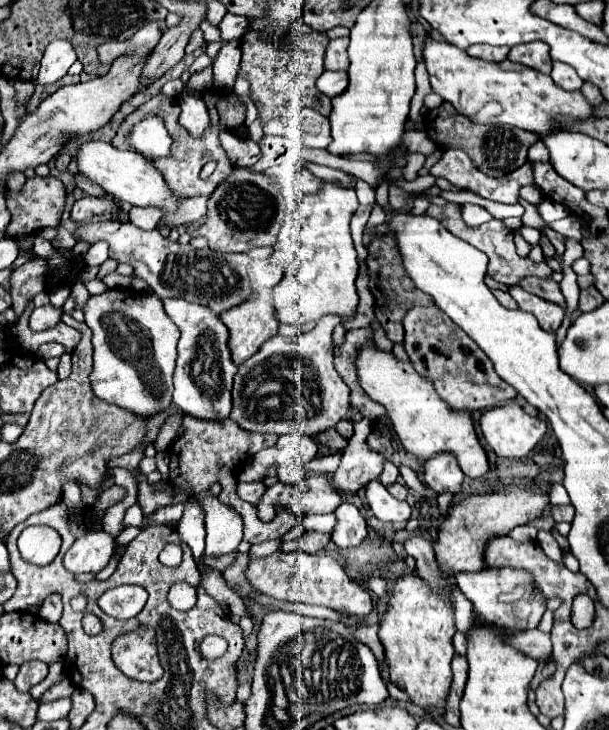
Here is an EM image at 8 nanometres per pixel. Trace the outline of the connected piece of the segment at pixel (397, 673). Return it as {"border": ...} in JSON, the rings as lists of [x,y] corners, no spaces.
{"border":[[[404,576],[394,584],[394,596],[388,606],[388,614],[380,622],[380,642],[386,650],[390,680],[404,690],[412,704],[430,712],[432,708],[444,708],[450,690],[450,662],[454,656],[452,606],[446,598],[430,592],[418,576]]]}

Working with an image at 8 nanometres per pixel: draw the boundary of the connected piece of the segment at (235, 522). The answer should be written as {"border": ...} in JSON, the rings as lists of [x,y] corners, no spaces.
{"border":[[[210,492],[198,494],[204,502],[204,518],[206,526],[204,555],[208,558],[218,558],[230,552],[236,552],[242,542],[242,518],[236,510],[218,502]]]}

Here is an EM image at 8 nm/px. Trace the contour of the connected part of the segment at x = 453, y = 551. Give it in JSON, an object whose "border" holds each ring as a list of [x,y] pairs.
{"border":[[[540,482],[534,484],[532,488],[524,488],[524,486],[506,486],[502,492],[486,492],[480,496],[470,496],[466,500],[462,500],[460,504],[456,504],[452,508],[452,512],[448,514],[448,518],[440,524],[440,532],[438,532],[438,542],[434,546],[436,552],[436,560],[440,570],[454,582],[452,572],[478,572],[484,568],[484,546],[492,536],[504,536],[508,534],[514,526],[518,524],[526,524],[534,518],[538,518],[542,514],[542,510],[548,504],[548,482]]]}

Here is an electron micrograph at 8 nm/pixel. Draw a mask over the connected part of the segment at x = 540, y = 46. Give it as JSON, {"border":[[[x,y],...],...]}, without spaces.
{"border":[[[528,42],[528,44],[514,46],[508,54],[508,60],[534,68],[542,74],[550,74],[550,70],[552,70],[550,50],[548,50],[548,44],[544,44],[544,42]]]}

